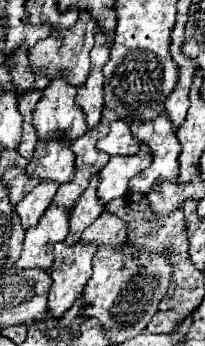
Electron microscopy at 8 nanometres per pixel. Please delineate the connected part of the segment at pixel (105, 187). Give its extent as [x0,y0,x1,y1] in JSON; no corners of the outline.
[97,144,151,204]

